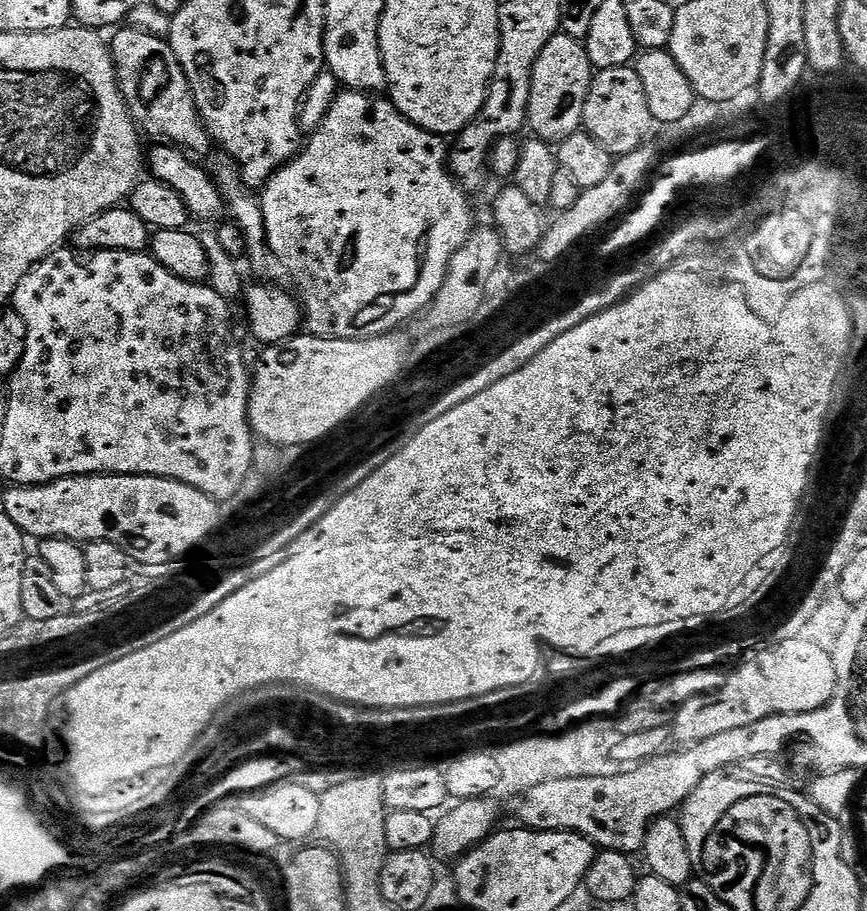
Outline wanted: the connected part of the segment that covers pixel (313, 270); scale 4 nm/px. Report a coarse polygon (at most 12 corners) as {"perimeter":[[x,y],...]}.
{"perimeter":[[341,91],[260,196],[313,336],[421,315],[473,232],[450,148]]}

